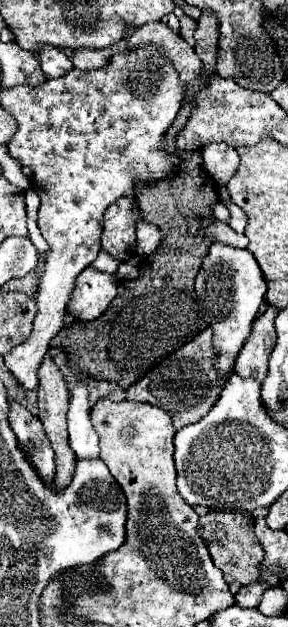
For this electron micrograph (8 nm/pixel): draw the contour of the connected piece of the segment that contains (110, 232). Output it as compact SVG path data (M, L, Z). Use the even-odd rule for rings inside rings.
M120 198L104 212L104 232L102 232L102 250L112 258L126 262L136 252L136 222L142 220L140 210L132 212L134 204Z

